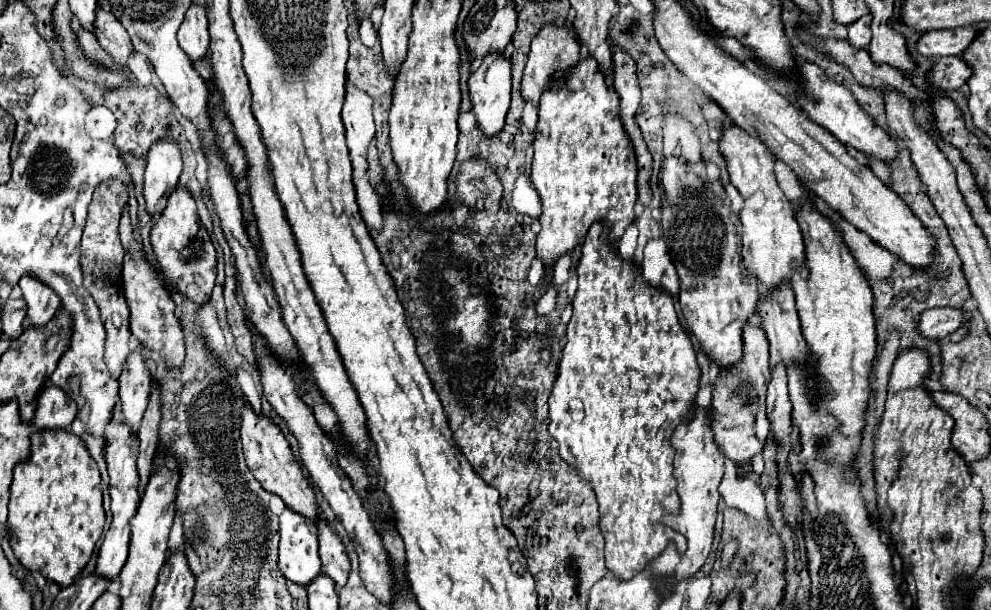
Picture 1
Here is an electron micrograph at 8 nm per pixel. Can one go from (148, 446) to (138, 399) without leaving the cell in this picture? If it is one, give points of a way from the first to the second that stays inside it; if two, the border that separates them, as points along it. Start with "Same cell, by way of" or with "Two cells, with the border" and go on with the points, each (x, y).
Two cells, with the border (137, 438), (137, 432), (140, 428), (141, 420), (144, 418), (144, 413), (146, 412), (149, 403), (149, 396), (151, 395), (153, 388)

